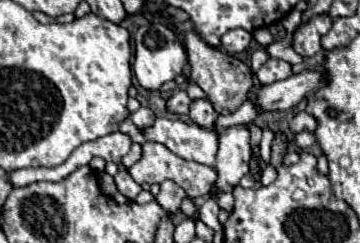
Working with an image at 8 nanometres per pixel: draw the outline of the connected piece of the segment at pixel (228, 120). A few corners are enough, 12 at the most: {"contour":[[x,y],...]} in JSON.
{"contour":[[246,100],[234,113],[220,115],[216,133],[252,122],[260,111]]}

